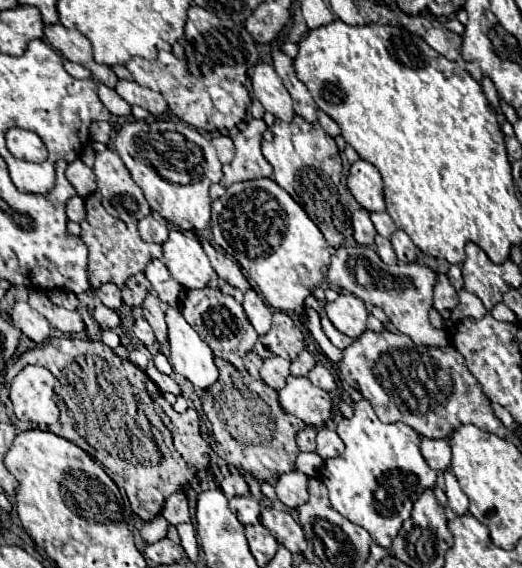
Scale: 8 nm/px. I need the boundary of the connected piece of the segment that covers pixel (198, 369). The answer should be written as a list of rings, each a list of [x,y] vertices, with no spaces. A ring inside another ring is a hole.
[[[169,307],[165,321],[169,327],[169,363],[173,365],[173,371],[189,379],[195,389],[209,389],[219,377],[219,369],[213,363],[213,351],[183,319],[179,309]]]

